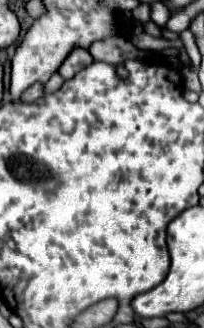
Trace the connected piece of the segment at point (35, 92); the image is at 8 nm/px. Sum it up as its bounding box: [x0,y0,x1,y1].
[21,82,45,102]

